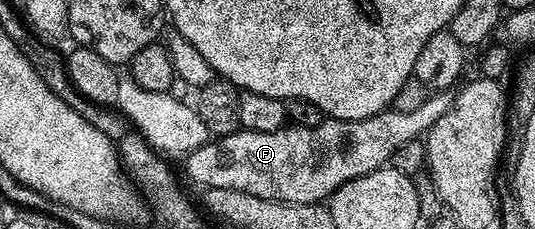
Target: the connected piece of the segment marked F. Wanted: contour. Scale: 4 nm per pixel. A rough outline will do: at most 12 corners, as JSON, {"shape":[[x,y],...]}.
{"shape":[[438,90],[315,128],[238,128],[184,155],[185,178],[321,204],[453,106]]}

